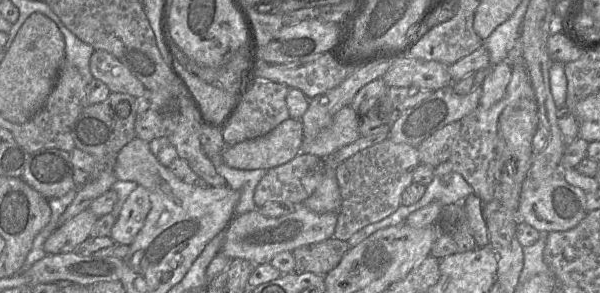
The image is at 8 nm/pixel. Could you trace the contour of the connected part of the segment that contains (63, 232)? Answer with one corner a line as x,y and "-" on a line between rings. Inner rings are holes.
89,208
60,225
44,242
43,249
46,255
73,252
79,244
90,237
97,219

